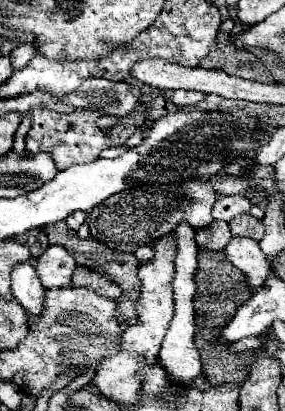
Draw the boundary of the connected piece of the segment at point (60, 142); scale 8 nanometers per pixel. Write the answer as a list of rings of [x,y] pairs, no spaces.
[[[34,108],[32,110],[32,126],[26,134],[26,150],[28,154],[38,154],[40,150],[48,150],[58,166],[58,170],[64,170],[66,166],[78,164],[78,162],[94,162],[98,160],[98,154],[110,146],[108,136],[102,134],[102,130],[96,126],[96,118],[102,114],[90,112],[90,110],[74,110],[72,114],[60,114],[48,108]]]

